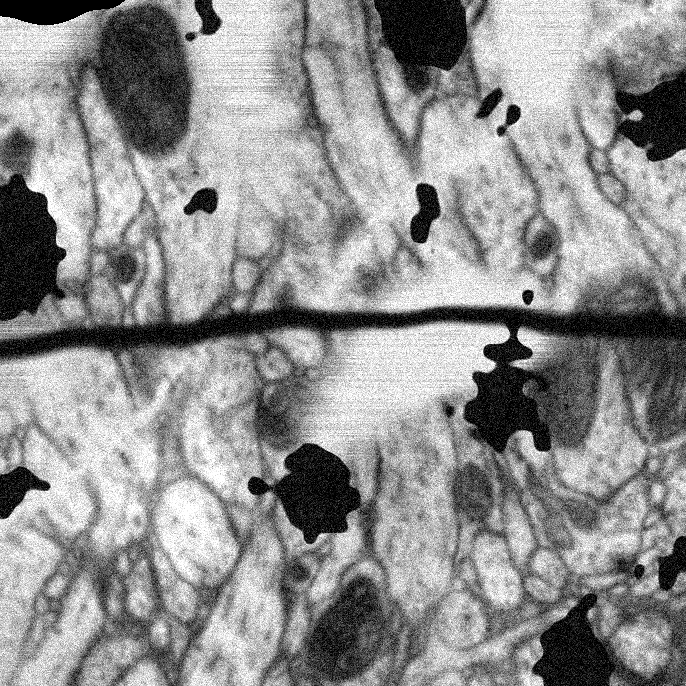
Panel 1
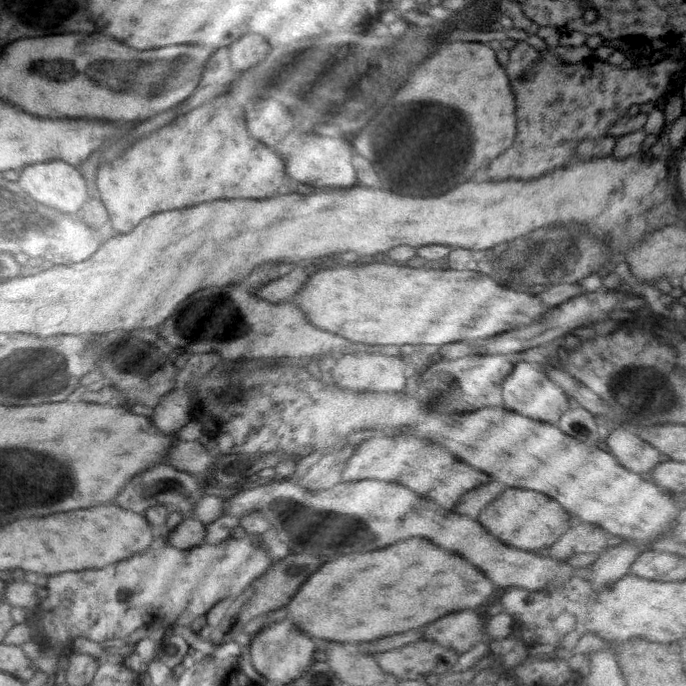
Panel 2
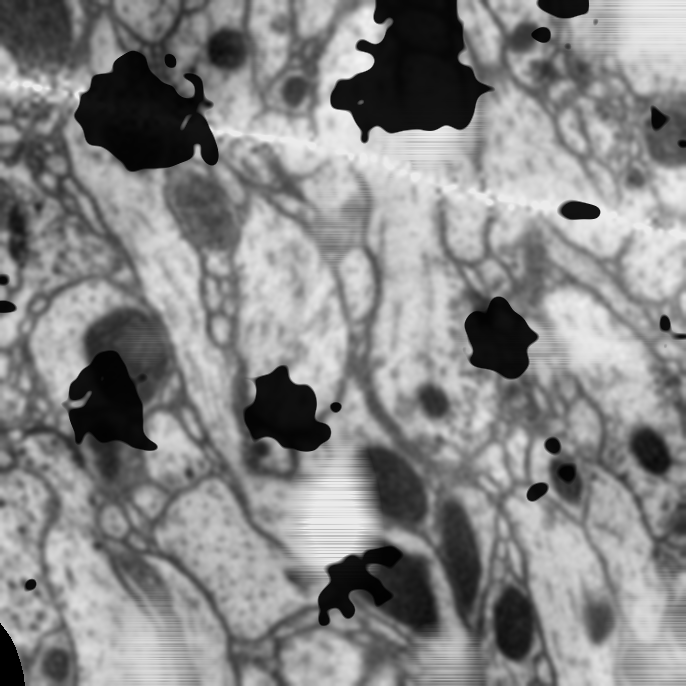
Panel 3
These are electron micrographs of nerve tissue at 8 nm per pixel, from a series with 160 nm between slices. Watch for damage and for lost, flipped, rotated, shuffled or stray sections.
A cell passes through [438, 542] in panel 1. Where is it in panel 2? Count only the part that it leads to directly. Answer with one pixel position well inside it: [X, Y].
[381, 305]

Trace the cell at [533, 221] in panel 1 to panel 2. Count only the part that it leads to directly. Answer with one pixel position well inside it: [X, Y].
[267, 119]

